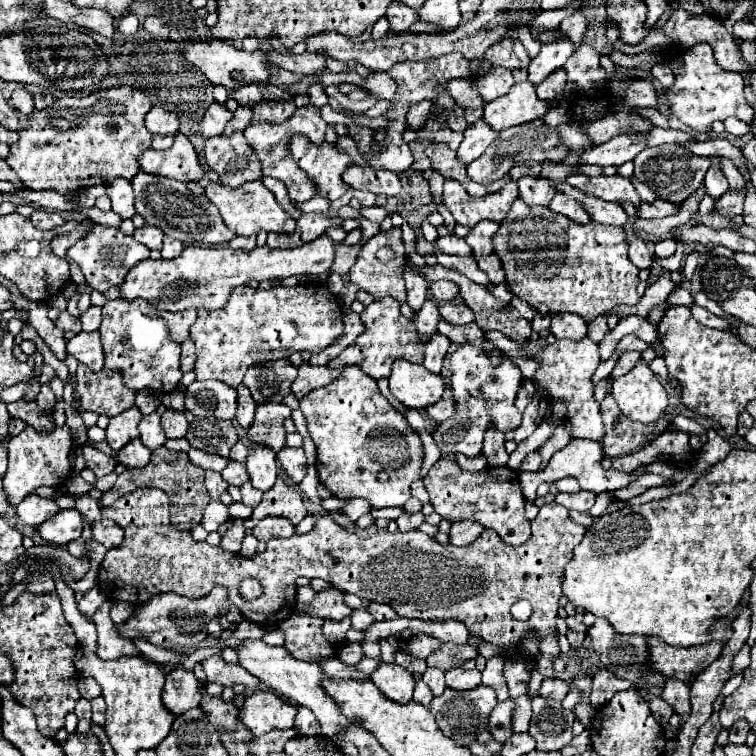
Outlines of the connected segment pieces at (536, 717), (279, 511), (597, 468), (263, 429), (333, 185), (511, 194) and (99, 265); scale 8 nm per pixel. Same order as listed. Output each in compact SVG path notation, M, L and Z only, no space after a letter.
M540 695L532 697L532 711L534 713L528 731L536 739L538 751L560 751L572 741L572 711L562 709L558 701Z
M278 479L274 483L274 487L264 493L264 497L262 497L260 505L254 509L252 517L248 517L240 523L248 529L254 529L258 525L258 521L266 515L280 515L280 517L290 519L294 525L298 525L306 515L302 495L296 491L296 487L286 485L282 479Z
M570 439L570 443L560 449L558 453L552 455L552 459L548 461L548 465L544 467L544 471L538 471L538 473L524 473L520 471L518 473L518 479L520 479L520 487L522 487L522 493L526 497L526 501L534 501L536 499L536 487L542 483L542 481L548 481L548 483L556 483L568 475L574 475L578 479L578 483L582 485L582 490L594 491L594 493L602 493L602 491L616 491L616 489L622 489L622 487L628 487L632 481L636 481L638 477L642 477L646 471L646 467L640 467L632 473L620 473L620 471L604 471L601 466L600 459L602 458L602 448L599 443L594 441L588 441L588 439Z
M286 403L274 405L258 405L256 409L256 419L248 431L250 439L260 445L268 445L276 451L280 451L286 443L286 431L284 431L284 421L290 417L292 409Z
M292 135L288 151L298 167L302 167L320 187L320 195L338 199L349 189L346 183L342 183L342 173L350 163L354 163L354 159L344 153L338 143L324 141L316 145L304 135Z
M454 179L444 181L444 203L454 215L456 223L466 225L466 227L474 227L482 219L500 223L508 215L510 205L516 201L516 197L518 197L516 181L508 183L496 193L490 193L478 199L468 195L462 183Z
M94 225L82 239L76 241L76 245L68 249L68 257L82 269L86 283L92 289L102 293L106 293L110 287L122 285L128 271L140 261L148 259L148 255L150 255L150 249L138 243L134 237L128 237L120 229L104 227L104 225Z

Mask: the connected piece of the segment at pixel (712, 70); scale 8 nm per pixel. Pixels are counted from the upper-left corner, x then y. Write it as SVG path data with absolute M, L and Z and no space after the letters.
M696 43L688 53L682 55L682 61L684 61L684 69L676 73L676 83L668 89L668 107L672 111L672 115L676 115L686 127L694 129L694 131L710 131L710 125L714 121L726 121L728 117L738 117L746 123L752 121L754 117L754 109L746 103L744 99L744 81L742 81L742 75L736 73L736 71L726 71L722 69L716 59L714 59L714 51L708 43Z

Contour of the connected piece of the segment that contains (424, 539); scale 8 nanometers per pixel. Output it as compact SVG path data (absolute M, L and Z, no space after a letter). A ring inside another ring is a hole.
M136 489L132 493L122 495L116 503L110 507L100 507L102 517L112 519L116 525L124 529L124 541L122 545L108 551L106 559L100 565L98 583L102 593L112 601L126 601L130 605L142 605L146 599L158 593L174 591L186 597L202 597L210 593L212 587L224 585L228 589L232 605L236 605L242 615L258 625L276 625L282 619L290 617L296 607L296 579L298 577L320 577L328 581L332 587L340 589L342 593L354 593L362 599L376 601L376 603L388 603L396 609L400 617L416 617L416 619L458 619L466 623L470 633L476 633L484 641L504 645L508 651L518 651L518 643L526 631L536 631L536 637L540 637L540 655L532 661L534 667L540 667L542 677L554 677L552 669L552 657L560 655L558 641L556 641L556 615L558 615L558 603L562 597L562 575L564 567L574 557L574 547L582 541L586 527L572 523L568 517L568 509L558 503L548 503L540 507L538 517L532 521L532 535L526 543L512 547L508 543L502 543L502 537L496 531L484 529L484 533L466 547L456 545L440 545L426 533L414 529L406 533L390 533L388 529L380 529L380 533L374 533L372 537L358 537L356 533L350 533L348 529L340 527L332 513L320 515L316 519L316 525L312 531L304 535L292 535L288 539L270 539L266 551L256 553L254 557L242 557L240 553L228 553L222 551L222 547L212 547L206 541L194 541L188 531L178 531L168 521L170 511L170 499L160 489ZM244 579L256 579L262 585L262 595L258 599L244 599L240 595L240 583ZM518 599L528 599L532 603L532 617L528 621L516 621L510 615L512 603Z

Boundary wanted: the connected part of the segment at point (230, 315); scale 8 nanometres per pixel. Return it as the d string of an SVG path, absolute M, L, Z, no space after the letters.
M322 283L296 287L274 285L270 289L238 287L222 311L198 313L198 319L190 329L190 339L196 345L194 373L198 381L218 379L230 387L238 387L246 369L254 363L290 357L290 353L306 349L318 353L332 345L342 331L340 301Z

